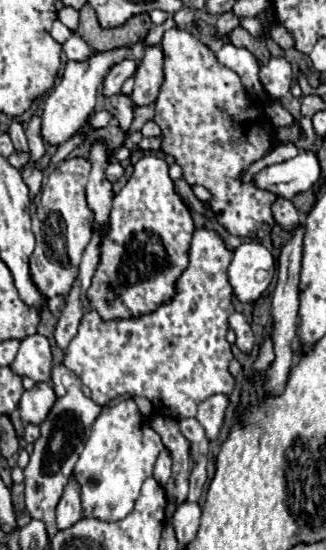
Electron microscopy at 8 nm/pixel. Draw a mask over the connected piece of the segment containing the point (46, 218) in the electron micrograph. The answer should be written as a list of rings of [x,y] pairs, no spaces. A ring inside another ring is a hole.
[[[68,158],[48,176],[42,186],[42,196],[32,220],[36,248],[30,256],[30,276],[44,298],[68,296],[78,276],[82,252],[92,236],[94,214],[86,206],[86,184],[90,176],[90,162],[84,158]]]

